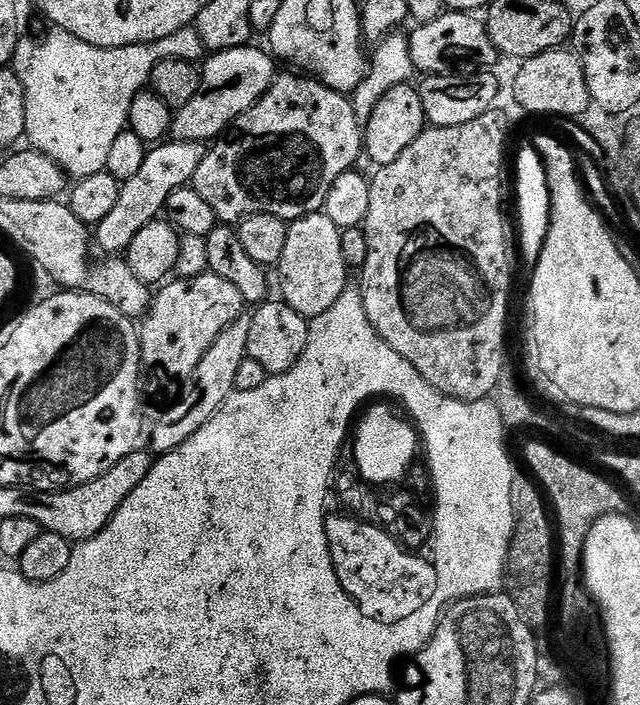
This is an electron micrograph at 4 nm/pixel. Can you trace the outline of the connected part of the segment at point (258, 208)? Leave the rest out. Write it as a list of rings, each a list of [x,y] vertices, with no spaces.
[[[294,74],[296,76],[277,75],[271,86],[266,90],[266,94],[260,96],[258,102],[254,102],[254,106],[250,106],[250,110],[246,110],[232,125],[230,131],[223,138],[217,139],[205,151],[202,158],[202,166],[198,166],[198,170],[194,174],[191,187],[196,189],[198,194],[202,194],[202,198],[206,198],[206,203],[210,206],[210,210],[214,210],[217,221],[223,222],[228,226],[239,225],[241,219],[245,216],[257,216],[258,214],[270,214],[282,218],[285,222],[291,222],[309,216],[311,212],[321,211],[326,202],[326,194],[330,194],[330,186],[334,186],[335,180],[342,174],[353,171],[357,167],[356,164],[362,160],[364,152],[364,130],[358,122],[358,118],[354,114],[354,106],[351,99],[347,95],[336,92],[313,78],[308,74]]]

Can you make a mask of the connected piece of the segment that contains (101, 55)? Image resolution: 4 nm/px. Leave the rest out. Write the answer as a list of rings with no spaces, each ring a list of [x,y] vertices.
[[[189,26],[178,30],[174,34],[170,34],[170,38],[162,38],[155,40],[149,44],[135,44],[134,46],[122,46],[121,48],[99,48],[98,46],[90,46],[86,42],[82,42],[82,38],[74,38],[74,34],[52,30],[49,36],[44,36],[41,40],[24,40],[21,39],[16,45],[16,53],[12,55],[11,67],[18,74],[18,78],[24,87],[24,97],[26,98],[26,126],[24,127],[24,136],[29,140],[31,147],[35,151],[46,154],[54,162],[58,162],[58,166],[69,177],[81,180],[90,174],[98,174],[106,169],[106,158],[110,155],[110,146],[114,142],[114,138],[118,138],[118,134],[122,134],[128,128],[128,111],[130,110],[130,102],[134,100],[137,92],[145,91],[146,85],[151,81],[152,71],[159,60],[191,60],[199,61],[205,55],[206,49],[202,38],[196,33],[195,27]]]

